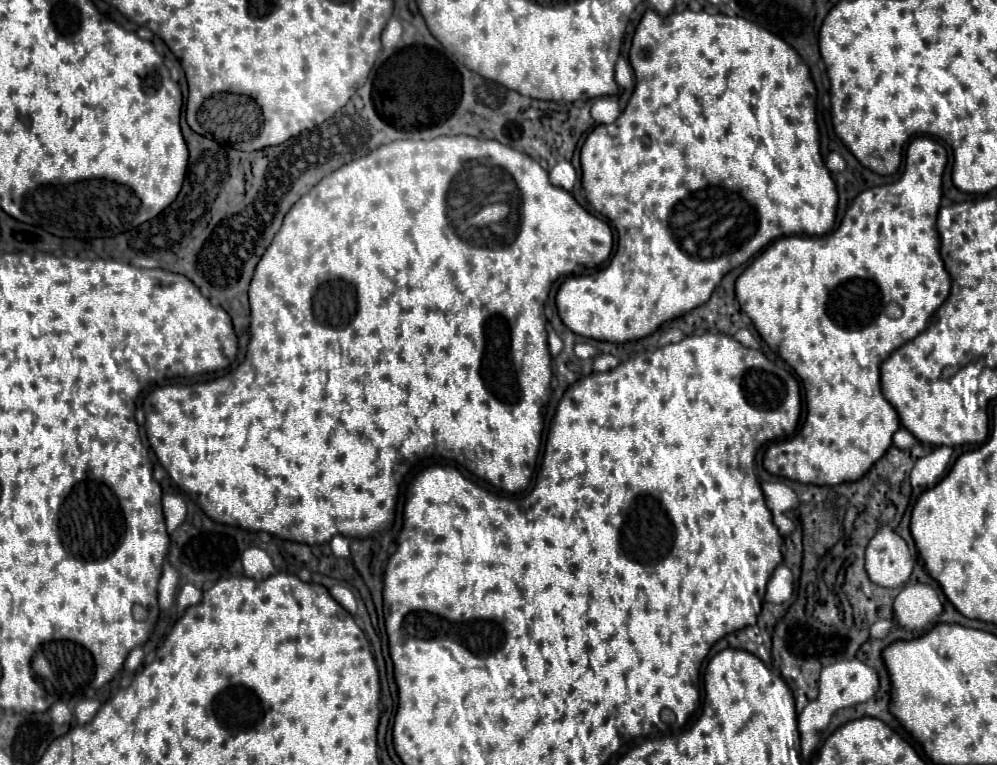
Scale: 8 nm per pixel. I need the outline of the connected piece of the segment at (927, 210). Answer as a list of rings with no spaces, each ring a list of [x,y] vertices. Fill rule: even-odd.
[[[916,137],[908,149],[906,149],[906,169],[904,175],[900,177],[900,181],[896,181],[894,185],[882,185],[882,187],[872,187],[868,191],[862,191],[850,205],[850,209],[846,211],[840,227],[824,237],[782,237],[776,239],[772,245],[768,245],[754,261],[750,267],[746,267],[746,271],[736,279],[736,299],[742,307],[742,311],[746,311],[746,315],[752,319],[756,331],[760,333],[760,337],[774,349],[780,353],[780,357],[800,375],[804,389],[806,389],[806,409],[808,409],[808,417],[804,427],[789,439],[783,439],[773,442],[766,455],[764,455],[764,469],[776,477],[786,477],[792,481],[800,481],[800,483],[812,483],[812,485],[838,485],[844,481],[856,481],[860,477],[864,477],[870,467],[884,457],[884,453],[890,449],[892,445],[892,437],[894,433],[900,429],[900,419],[896,409],[882,397],[880,391],[880,365],[890,357],[892,351],[896,351],[900,345],[904,345],[906,341],[914,339],[918,333],[922,333],[926,329],[928,317],[946,301],[948,293],[950,293],[950,285],[952,285],[952,277],[944,267],[944,261],[940,257],[940,237],[936,231],[936,217],[938,217],[938,209],[940,209],[940,199],[942,199],[942,173],[946,167],[948,155],[946,149],[936,143],[934,139],[928,137]],[[896,301],[902,307],[902,317],[900,319],[890,319],[884,311],[884,307]]]

